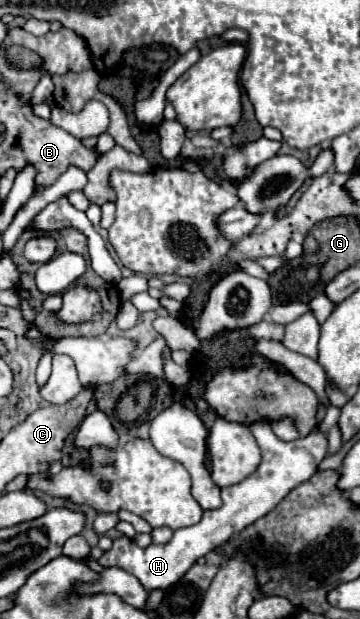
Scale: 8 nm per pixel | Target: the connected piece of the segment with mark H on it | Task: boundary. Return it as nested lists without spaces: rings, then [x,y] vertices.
[[[251,424],[251,432],[253,432],[259,448],[263,450],[263,460],[261,460],[259,468],[251,476],[247,476],[243,482],[221,490],[221,500],[223,500],[221,508],[205,510],[199,524],[177,530],[173,534],[171,542],[167,542],[167,544],[151,544],[147,548],[139,548],[127,536],[119,536],[113,540],[111,550],[103,552],[103,556],[99,558],[99,564],[101,566],[107,566],[107,564],[119,566],[119,568],[131,572],[143,584],[143,588],[147,592],[167,590],[169,586],[179,582],[185,576],[185,572],[201,556],[215,550],[219,544],[223,544],[223,540],[229,540],[235,532],[241,532],[243,528],[247,528],[247,524],[253,524],[259,516],[265,516],[267,512],[271,512],[271,508],[275,508],[275,504],[279,504],[279,500],[283,500],[283,496],[287,496],[287,492],[291,492],[291,488],[295,488],[295,484],[309,480],[317,472],[319,462],[327,454],[327,436],[325,434],[311,432],[309,436],[299,438],[295,442],[281,442],[273,434],[271,428],[253,428],[253,424]]]

